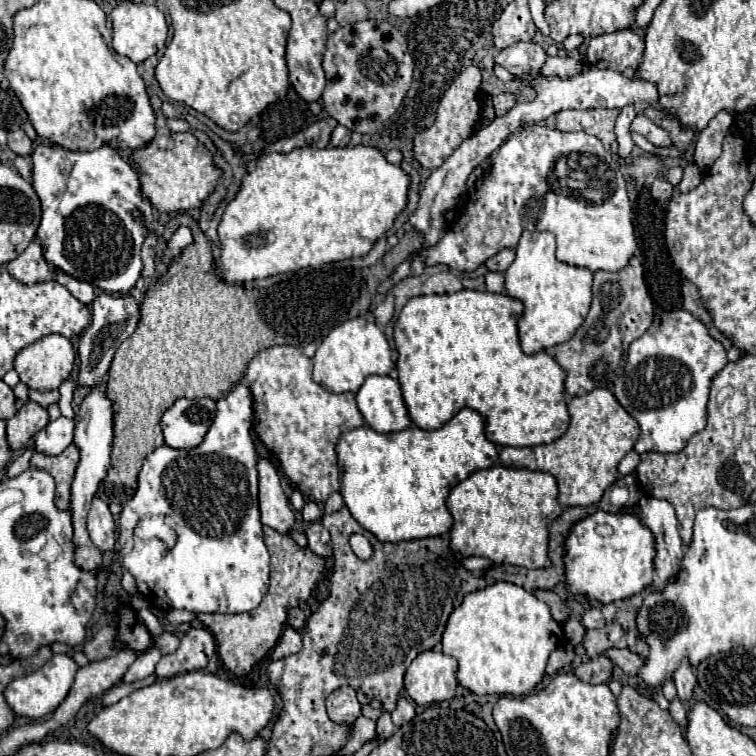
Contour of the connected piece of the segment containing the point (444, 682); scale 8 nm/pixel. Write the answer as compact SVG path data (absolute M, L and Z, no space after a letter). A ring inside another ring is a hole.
M423 651L407 667L405 691L417 705L447 701L457 689L457 659L443 651Z

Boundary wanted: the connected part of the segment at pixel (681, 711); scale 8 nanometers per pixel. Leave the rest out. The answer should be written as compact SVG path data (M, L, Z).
M673 699L673 701L671 701L669 713L671 713L673 719L681 725L681 729L685 729L685 715L687 715L687 709L685 709L685 703L683 703L681 699Z

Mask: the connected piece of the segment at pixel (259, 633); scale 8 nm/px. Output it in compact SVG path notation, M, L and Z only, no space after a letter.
M267 525L263 527L263 535L265 535L267 549L271 553L271 585L257 609L253 609L249 613L239 613L239 615L223 615L223 613L193 615L187 611L169 611L163 617L165 629L181 625L183 621L193 621L197 617L205 625L205 629L215 637L221 661L235 675L247 675L251 671L251 667L275 647L277 639L281 637L281 633L285 629L287 611L297 607L301 601L307 601L307 597L311 595L311 589L315 587L315 583L321 577L323 563L325 563L323 557L311 553L309 549L305 549L305 551L299 549L291 537L277 533Z

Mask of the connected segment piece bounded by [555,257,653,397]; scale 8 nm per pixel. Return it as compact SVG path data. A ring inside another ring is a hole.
M633 257L631 263L617 273L597 271L593 279L593 305L587 319L569 341L555 347L555 359L567 371L565 391L575 397L585 395L595 387L613 389L613 381L623 373L631 341L641 337L651 323L653 301L643 279L643 265L639 257Z

